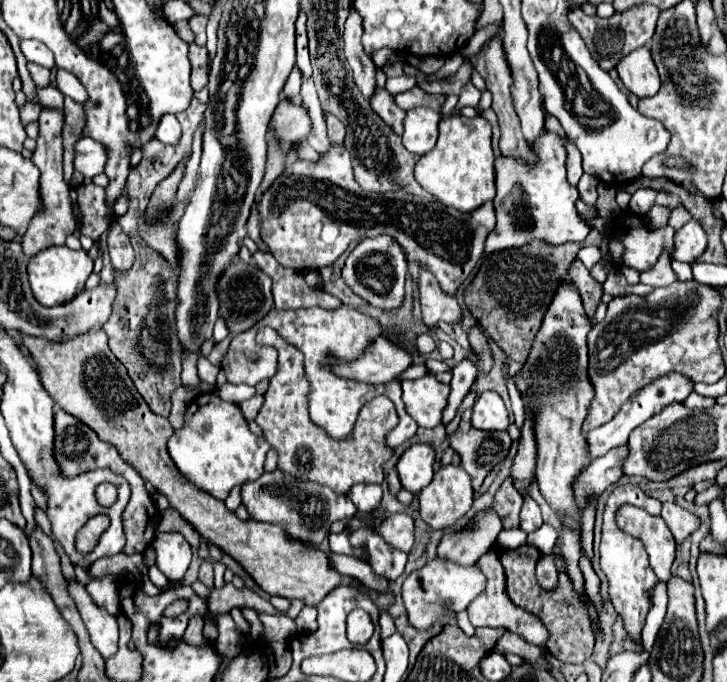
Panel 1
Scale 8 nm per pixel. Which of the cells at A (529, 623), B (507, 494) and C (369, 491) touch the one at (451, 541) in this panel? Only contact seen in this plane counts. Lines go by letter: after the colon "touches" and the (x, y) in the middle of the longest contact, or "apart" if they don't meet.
A: touches (485, 552)
B: touches (497, 516)
C: apart

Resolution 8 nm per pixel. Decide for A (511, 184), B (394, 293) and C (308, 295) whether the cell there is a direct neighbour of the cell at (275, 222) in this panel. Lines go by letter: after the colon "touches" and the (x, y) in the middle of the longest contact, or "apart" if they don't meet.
A: touches (493, 228)
B: touches (380, 235)
C: touches (283, 265)

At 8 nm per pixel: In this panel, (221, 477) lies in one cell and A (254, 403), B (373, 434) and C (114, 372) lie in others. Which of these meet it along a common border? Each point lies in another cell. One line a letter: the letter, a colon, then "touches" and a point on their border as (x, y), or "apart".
A: touches (242, 413)
B: touches (267, 441)
C: touches (185, 476)

